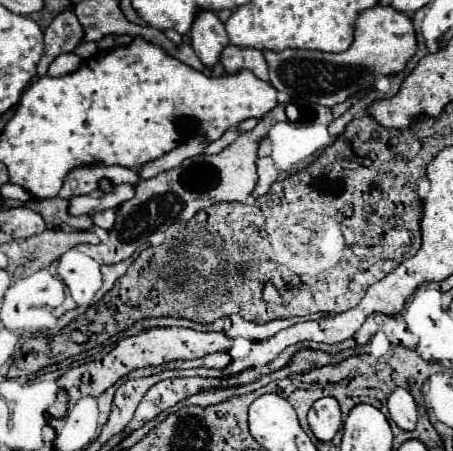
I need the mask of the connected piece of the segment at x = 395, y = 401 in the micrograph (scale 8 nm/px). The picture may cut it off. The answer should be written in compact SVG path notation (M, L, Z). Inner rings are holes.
M398 387L390 399L388 399L388 413L392 417L392 421L404 429L404 431L414 431L416 429L416 421L418 421L418 409L416 403L412 399L412 395Z

